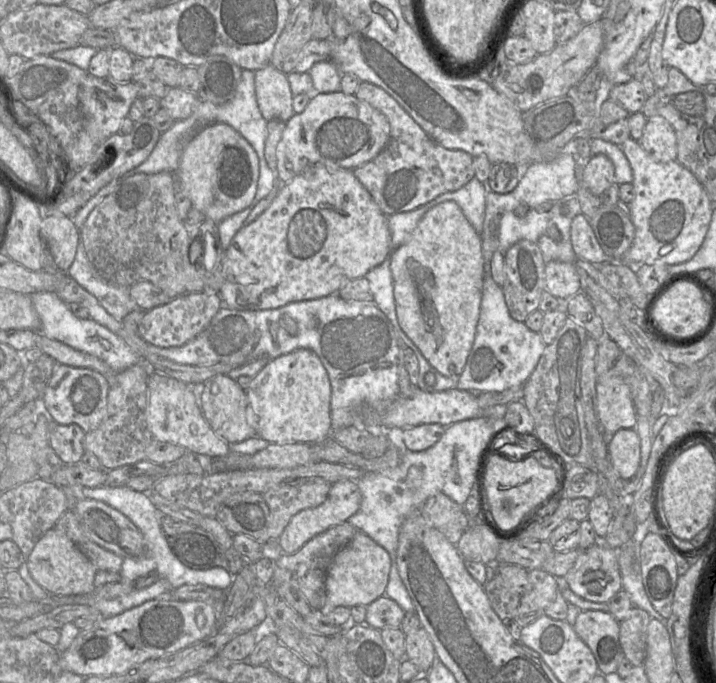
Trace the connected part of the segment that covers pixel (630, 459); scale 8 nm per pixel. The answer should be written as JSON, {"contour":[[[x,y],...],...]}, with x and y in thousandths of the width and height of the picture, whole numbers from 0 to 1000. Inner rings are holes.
{"contour":[[[866,628],[848,640],[851,673],[862,694],[878,701],[887,695],[895,673],[895,649],[887,628]]]}

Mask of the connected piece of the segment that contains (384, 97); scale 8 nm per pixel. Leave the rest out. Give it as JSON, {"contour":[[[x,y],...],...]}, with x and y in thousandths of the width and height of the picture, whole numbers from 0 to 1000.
{"contour":[[[504,119],[494,139],[529,161],[543,179],[545,195],[538,215],[524,231],[493,249],[496,259],[539,316],[578,307],[616,284],[642,277],[662,259],[661,230],[656,225],[645,220],[623,218],[609,209],[538,132]]]}

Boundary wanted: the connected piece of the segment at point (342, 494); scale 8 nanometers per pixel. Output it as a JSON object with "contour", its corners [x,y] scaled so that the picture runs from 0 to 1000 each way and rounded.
{"contour":[[[478,703],[465,707],[457,731],[446,741],[420,747],[412,753],[397,773],[388,795],[398,811],[409,811],[419,805],[437,786],[459,773],[479,766],[503,744],[504,720],[496,703]]]}

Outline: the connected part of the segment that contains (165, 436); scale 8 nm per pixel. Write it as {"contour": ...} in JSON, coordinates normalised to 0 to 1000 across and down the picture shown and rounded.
{"contour":[[[222,545],[207,553],[205,624],[218,644],[254,653],[277,666],[313,669],[323,660],[320,649],[303,638],[286,615],[277,590],[277,565],[260,562]]]}

